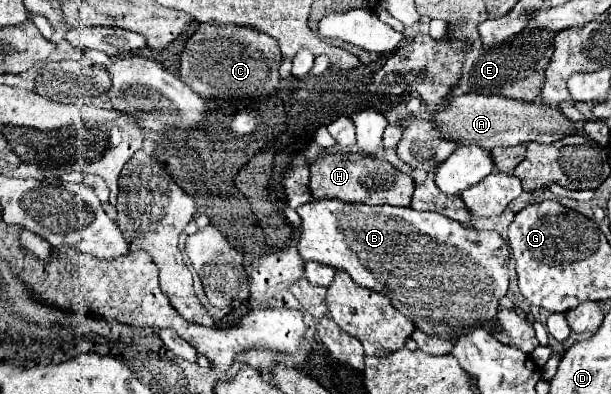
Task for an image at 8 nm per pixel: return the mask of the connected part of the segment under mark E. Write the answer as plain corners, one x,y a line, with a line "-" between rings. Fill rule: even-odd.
525,29
519,35
491,47
483,47
481,37
473,41
473,49
469,49
469,57
465,61
463,79
459,83
463,93
497,93
507,95
519,101
535,101
539,97
541,85
545,83
545,69
551,63
551,55
555,51
555,33
537,29

